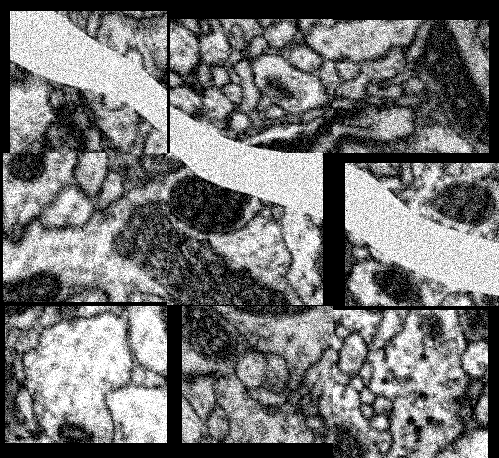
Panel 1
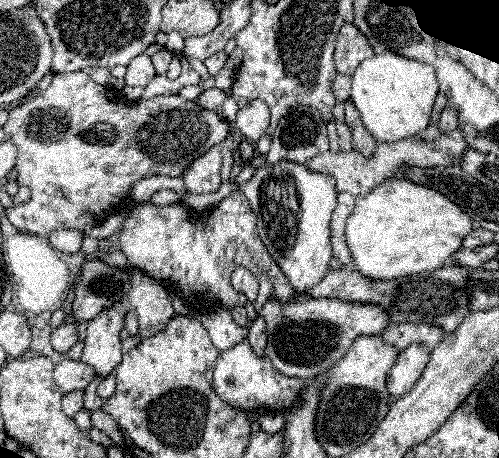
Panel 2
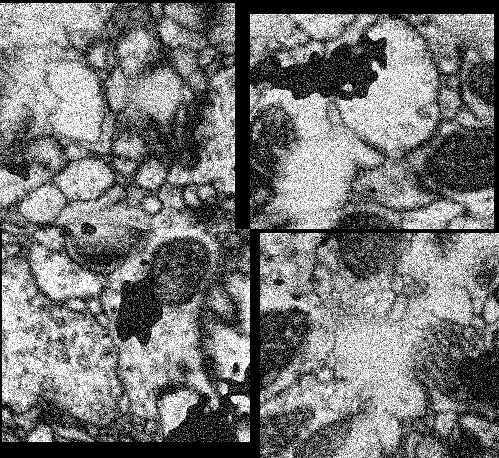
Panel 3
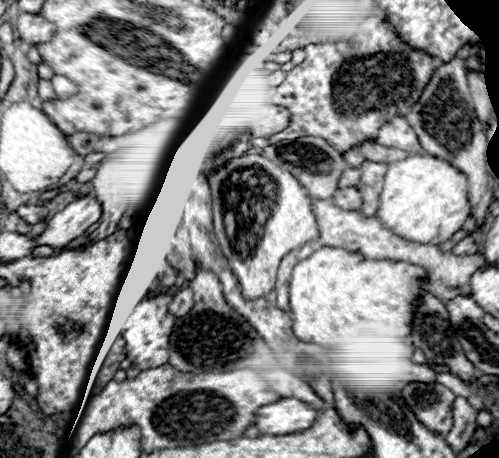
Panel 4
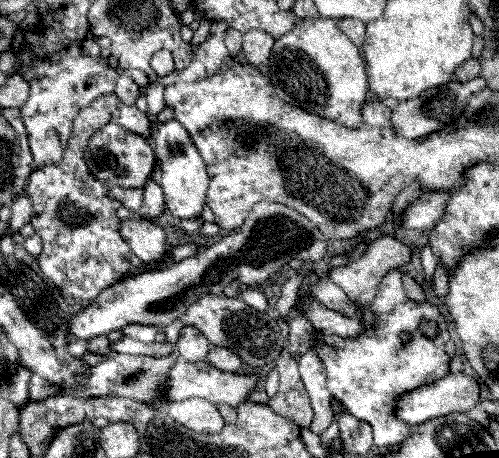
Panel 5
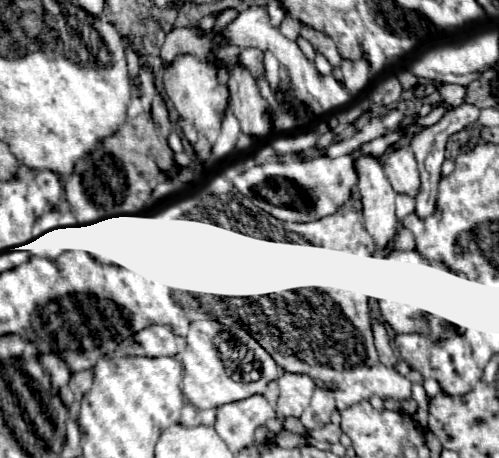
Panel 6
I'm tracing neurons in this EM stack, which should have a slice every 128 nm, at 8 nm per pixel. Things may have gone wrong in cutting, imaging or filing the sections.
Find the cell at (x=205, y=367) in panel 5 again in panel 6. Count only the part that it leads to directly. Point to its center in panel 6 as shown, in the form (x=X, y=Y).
(x=451, y=57)

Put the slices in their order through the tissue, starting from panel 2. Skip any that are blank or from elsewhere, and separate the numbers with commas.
2, 4, 3, 6, 1, 5

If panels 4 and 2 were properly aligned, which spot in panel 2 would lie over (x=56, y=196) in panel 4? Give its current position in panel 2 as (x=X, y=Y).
(x=75, y=302)

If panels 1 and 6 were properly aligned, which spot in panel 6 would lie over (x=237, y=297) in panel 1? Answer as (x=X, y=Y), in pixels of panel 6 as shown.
(x=311, y=327)

